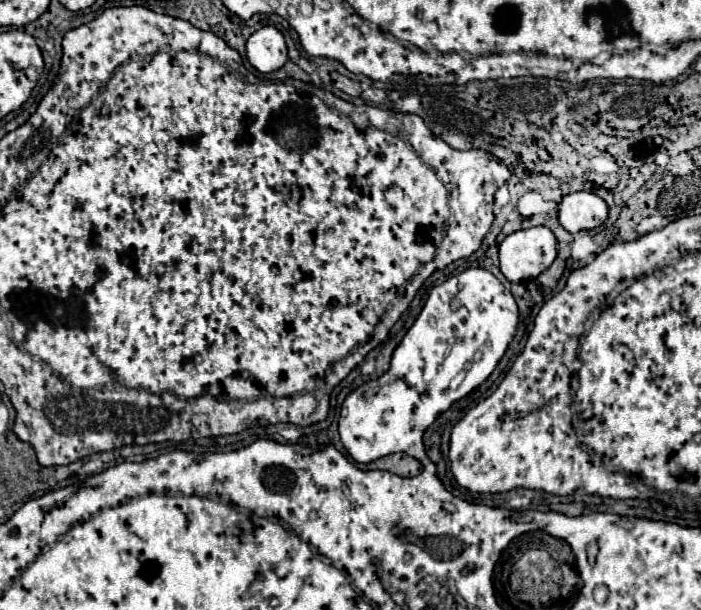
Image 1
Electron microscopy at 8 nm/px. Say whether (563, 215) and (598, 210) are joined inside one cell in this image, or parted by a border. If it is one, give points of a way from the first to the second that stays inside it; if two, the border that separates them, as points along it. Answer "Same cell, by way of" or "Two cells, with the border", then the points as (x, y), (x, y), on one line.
Same cell, by way of (570, 212)

